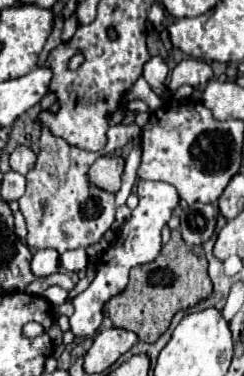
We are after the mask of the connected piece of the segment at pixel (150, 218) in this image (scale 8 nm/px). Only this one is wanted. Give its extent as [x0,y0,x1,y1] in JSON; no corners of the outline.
[69,181,179,337]

